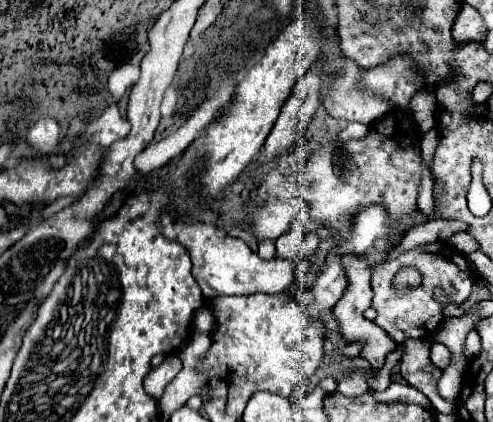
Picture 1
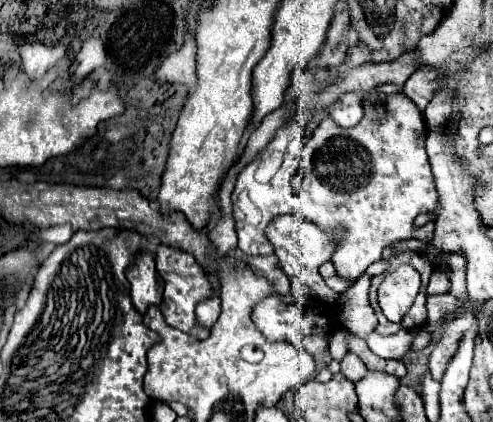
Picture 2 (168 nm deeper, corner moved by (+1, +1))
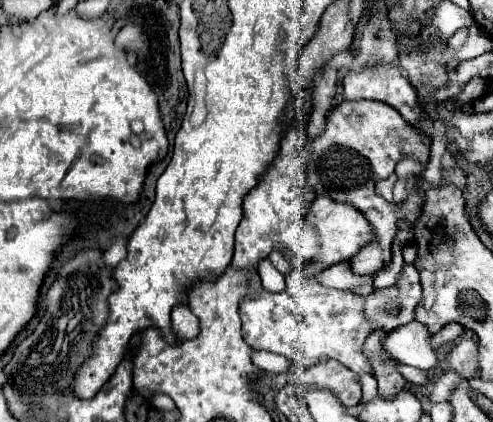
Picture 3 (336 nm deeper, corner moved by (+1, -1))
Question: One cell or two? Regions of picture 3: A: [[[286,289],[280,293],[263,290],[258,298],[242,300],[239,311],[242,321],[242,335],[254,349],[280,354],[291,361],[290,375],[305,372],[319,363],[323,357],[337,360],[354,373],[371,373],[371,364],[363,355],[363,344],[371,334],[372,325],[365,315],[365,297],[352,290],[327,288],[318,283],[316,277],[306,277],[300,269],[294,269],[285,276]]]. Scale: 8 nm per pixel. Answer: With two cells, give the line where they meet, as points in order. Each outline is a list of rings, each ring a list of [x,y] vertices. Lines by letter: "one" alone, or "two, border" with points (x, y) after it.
A: one

